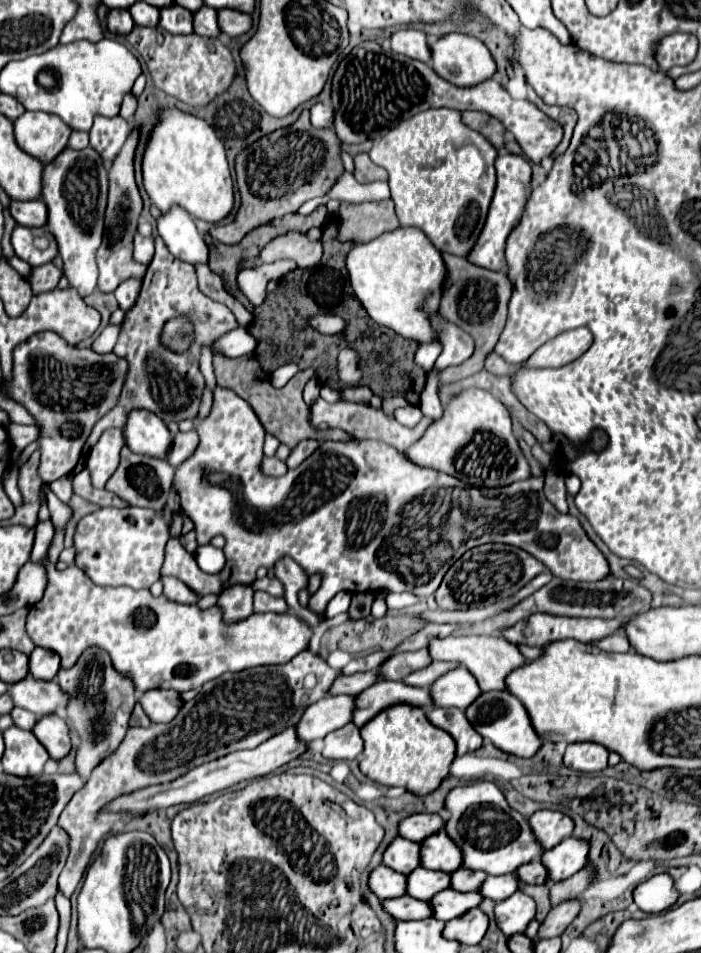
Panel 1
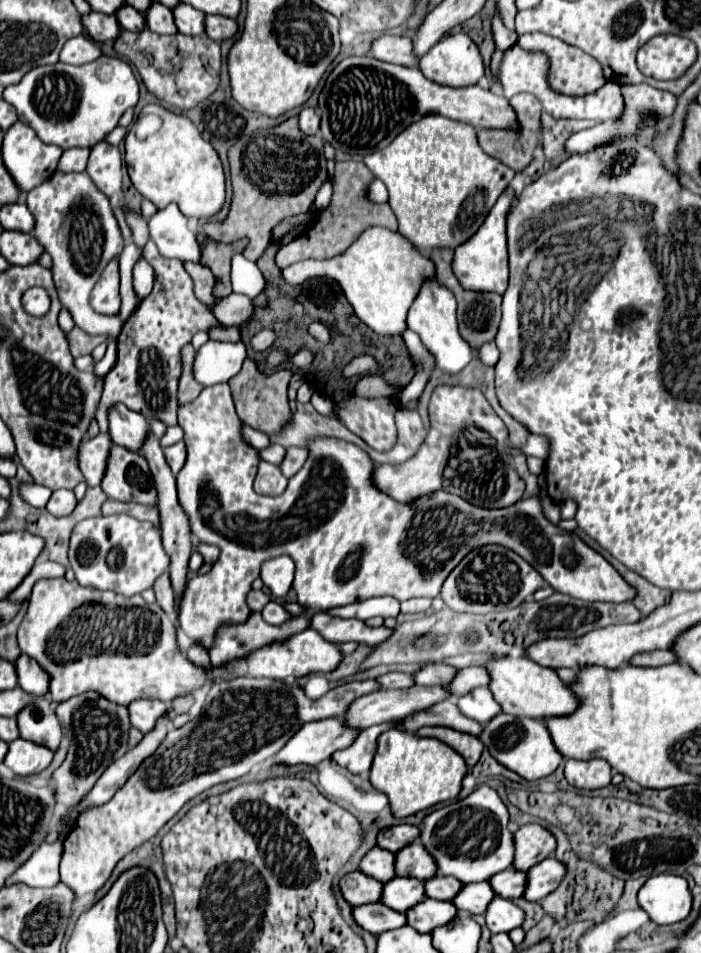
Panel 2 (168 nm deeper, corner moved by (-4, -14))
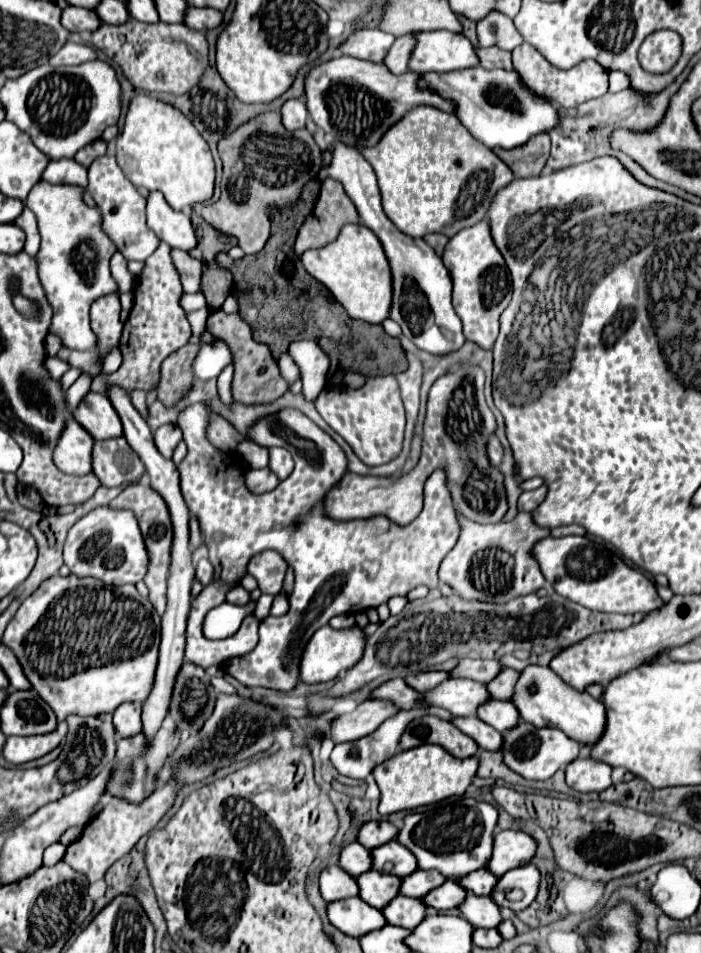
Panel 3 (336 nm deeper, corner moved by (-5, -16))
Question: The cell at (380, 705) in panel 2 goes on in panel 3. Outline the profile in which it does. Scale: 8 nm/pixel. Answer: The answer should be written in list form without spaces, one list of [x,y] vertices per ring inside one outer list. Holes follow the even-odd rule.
[[[449,678],[437,688],[421,694],[421,702],[431,708],[439,706],[449,710],[453,716],[471,716],[475,714],[477,706],[489,698],[485,684],[465,680],[465,678]]]

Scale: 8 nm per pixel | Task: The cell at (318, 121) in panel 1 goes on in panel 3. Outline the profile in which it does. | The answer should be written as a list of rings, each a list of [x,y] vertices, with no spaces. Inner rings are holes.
[[[289,100],[281,108],[281,116],[283,116],[283,126],[293,132],[297,128],[305,128],[309,112],[307,112],[303,100]]]

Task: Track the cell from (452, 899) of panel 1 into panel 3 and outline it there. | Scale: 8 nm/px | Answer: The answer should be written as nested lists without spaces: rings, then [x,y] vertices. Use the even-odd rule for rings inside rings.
[[[397,896],[389,906],[383,908],[383,914],[385,914],[385,920],[389,924],[413,930],[427,916],[427,906],[423,900]]]

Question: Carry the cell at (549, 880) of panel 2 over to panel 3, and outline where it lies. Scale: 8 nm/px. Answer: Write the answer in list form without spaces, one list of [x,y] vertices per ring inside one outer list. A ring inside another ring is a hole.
[[[525,864],[525,866],[519,866],[519,868],[503,874],[499,878],[491,898],[501,908],[509,908],[513,912],[521,912],[521,910],[525,910],[537,898],[539,884],[541,884],[541,872],[539,872],[539,868],[535,864]],[[515,888],[523,890],[523,898],[517,900],[517,902],[511,902],[511,900],[507,900],[507,892],[511,892]]]

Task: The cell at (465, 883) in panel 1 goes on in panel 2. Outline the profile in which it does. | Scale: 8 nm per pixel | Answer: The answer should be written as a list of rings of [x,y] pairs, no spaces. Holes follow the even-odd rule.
[[[432,876],[430,880],[424,882],[424,892],[428,898],[434,900],[452,900],[452,894],[460,890],[462,882],[458,882],[452,876]]]

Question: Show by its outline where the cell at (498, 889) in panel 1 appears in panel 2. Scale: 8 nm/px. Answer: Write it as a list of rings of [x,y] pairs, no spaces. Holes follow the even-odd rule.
[[[470,882],[462,884],[458,894],[450,902],[458,908],[458,912],[466,910],[470,914],[484,914],[484,906],[488,906],[492,898],[494,894],[488,882]]]

